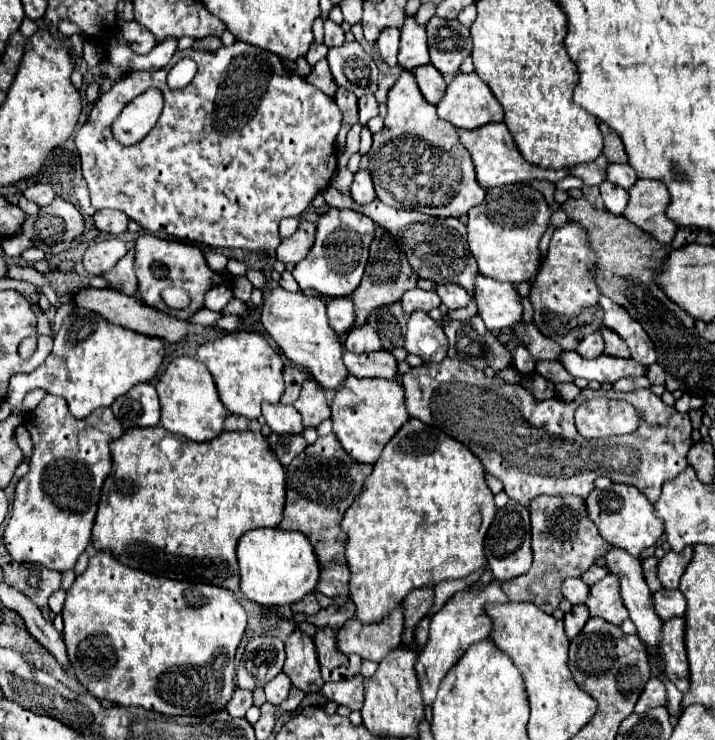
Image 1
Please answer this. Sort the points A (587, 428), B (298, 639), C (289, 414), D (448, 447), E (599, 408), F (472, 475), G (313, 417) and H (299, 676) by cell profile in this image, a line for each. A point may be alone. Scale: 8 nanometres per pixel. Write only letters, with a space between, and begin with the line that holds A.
A E
B H
C
D F
G

